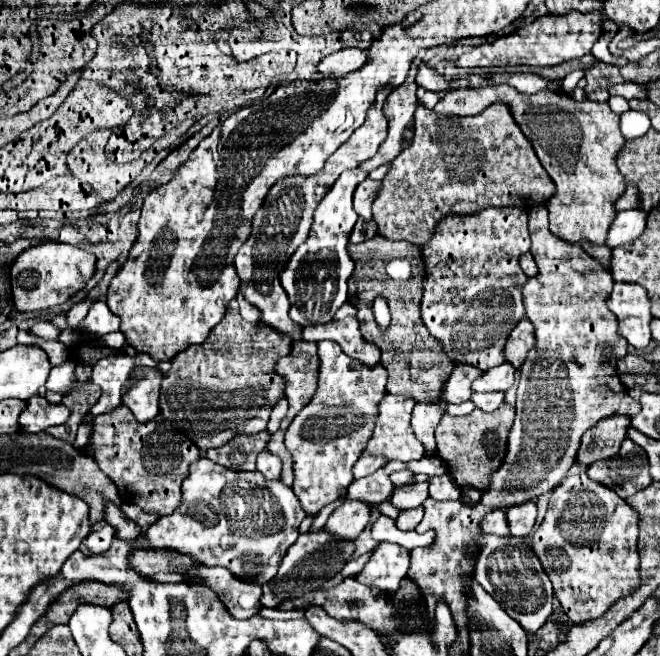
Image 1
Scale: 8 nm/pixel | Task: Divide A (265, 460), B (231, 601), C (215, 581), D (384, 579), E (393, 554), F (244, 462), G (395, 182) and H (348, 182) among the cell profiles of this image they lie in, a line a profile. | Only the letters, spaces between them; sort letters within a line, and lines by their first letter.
A
B C
D E
F
G
H

